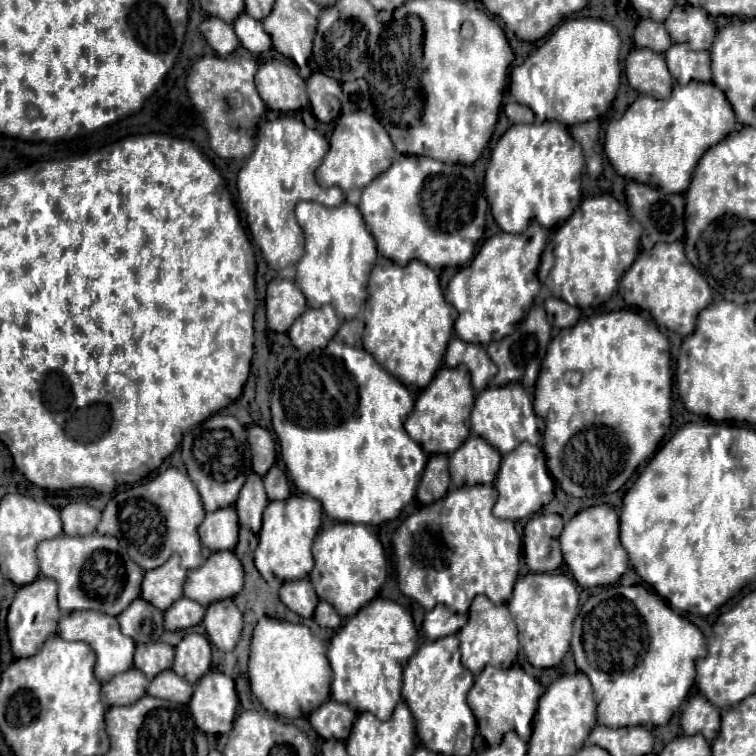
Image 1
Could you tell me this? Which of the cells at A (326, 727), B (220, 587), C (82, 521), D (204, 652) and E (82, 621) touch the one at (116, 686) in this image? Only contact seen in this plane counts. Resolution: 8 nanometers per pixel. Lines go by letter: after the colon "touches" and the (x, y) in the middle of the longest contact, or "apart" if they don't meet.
A: apart
B: apart
C: apart
D: apart
E: touches (118, 673)

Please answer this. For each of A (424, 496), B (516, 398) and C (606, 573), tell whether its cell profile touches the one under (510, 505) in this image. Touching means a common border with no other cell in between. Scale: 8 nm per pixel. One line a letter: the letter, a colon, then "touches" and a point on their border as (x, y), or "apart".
A: apart
B: touches (509, 451)
C: apart

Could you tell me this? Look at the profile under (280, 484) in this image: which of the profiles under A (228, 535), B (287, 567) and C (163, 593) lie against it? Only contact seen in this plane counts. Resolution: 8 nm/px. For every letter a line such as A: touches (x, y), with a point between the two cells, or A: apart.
A: apart
B: touches (282, 499)
C: apart

